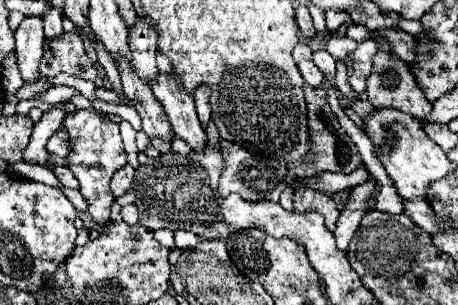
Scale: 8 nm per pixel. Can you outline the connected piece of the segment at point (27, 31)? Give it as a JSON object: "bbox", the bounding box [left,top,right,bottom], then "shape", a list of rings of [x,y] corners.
{"bbox":[16,16,44,82],"shape":[[[26,16],[16,30],[16,56],[24,82],[34,82],[40,78],[38,64],[42,58],[42,44],[44,44],[42,18]]]}

